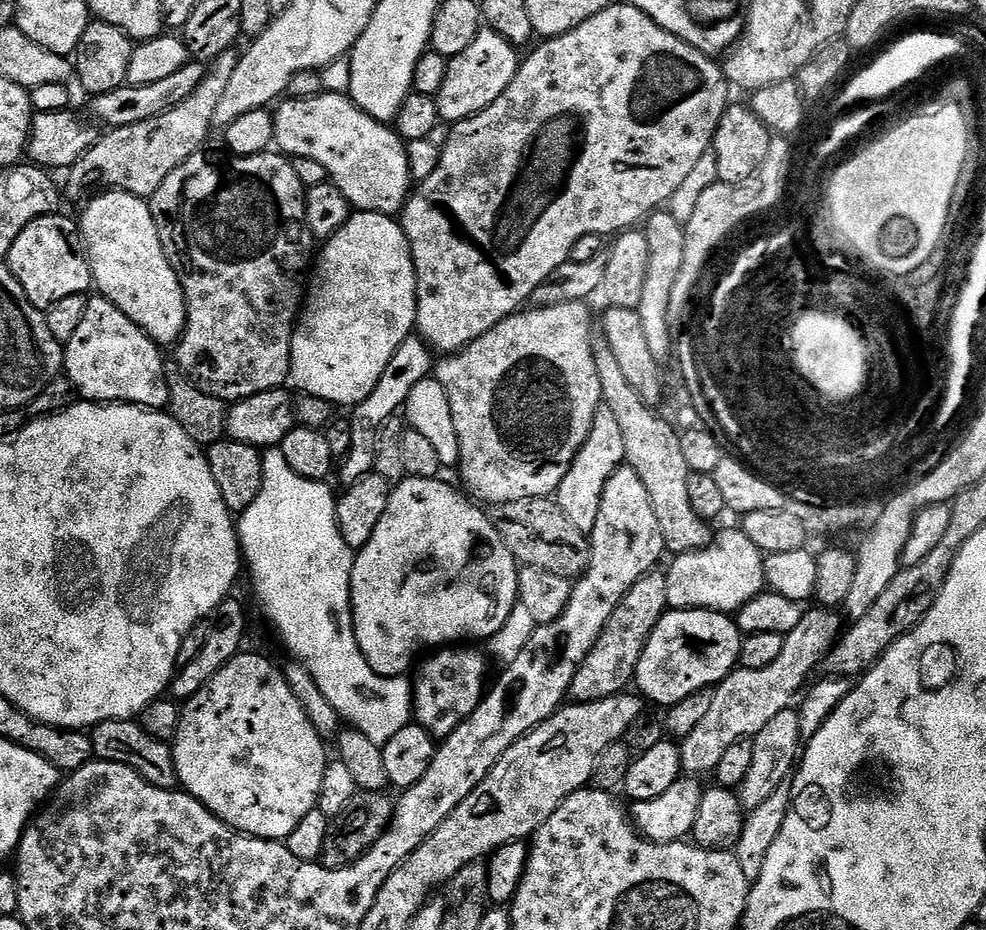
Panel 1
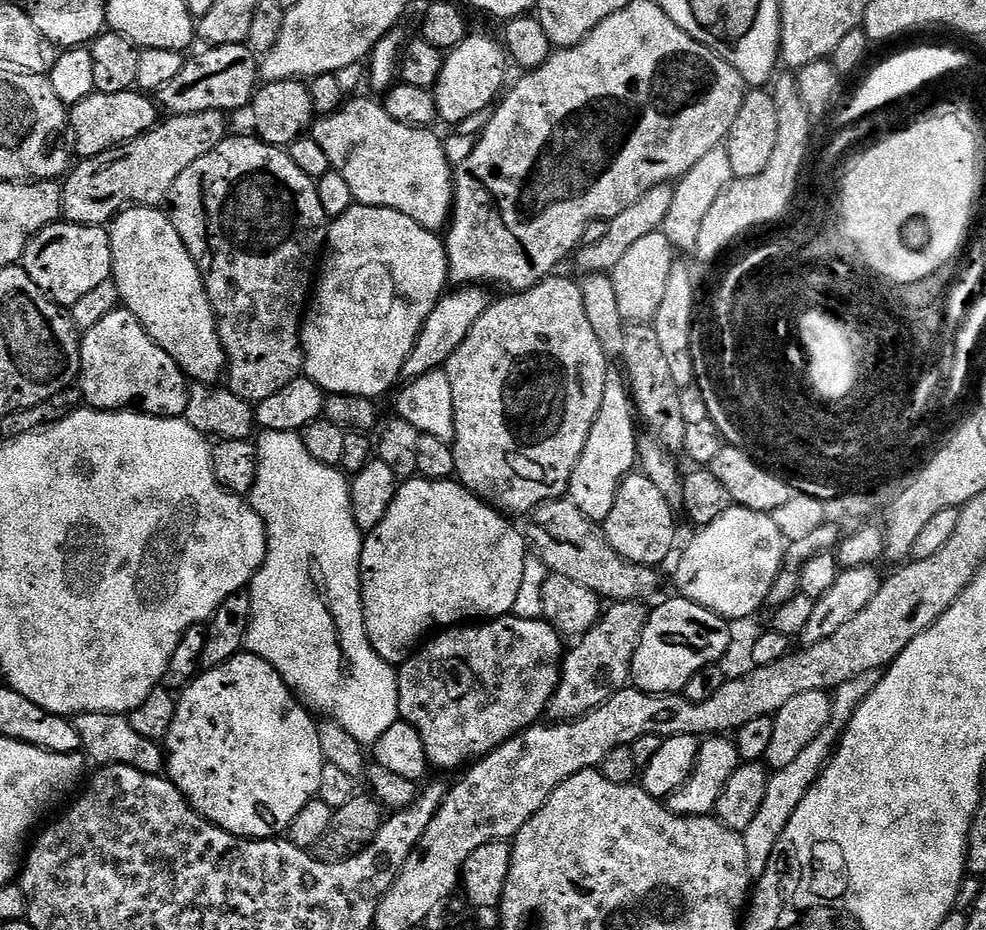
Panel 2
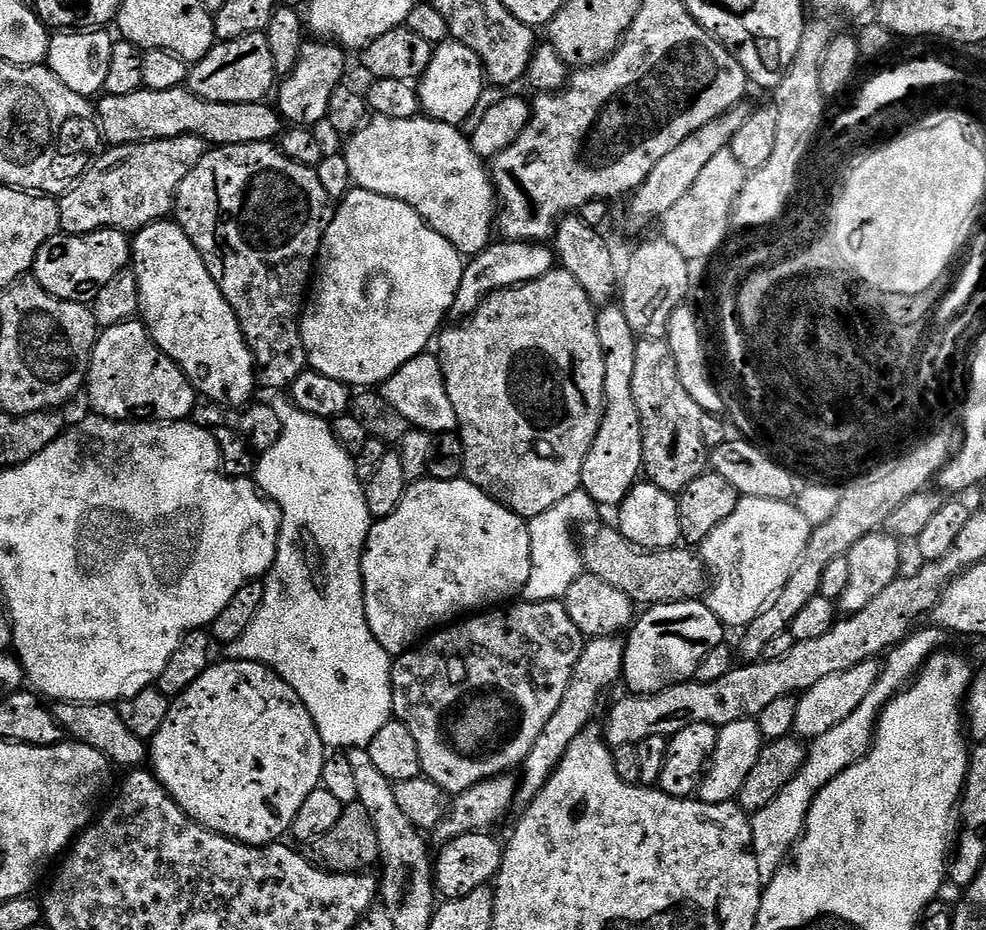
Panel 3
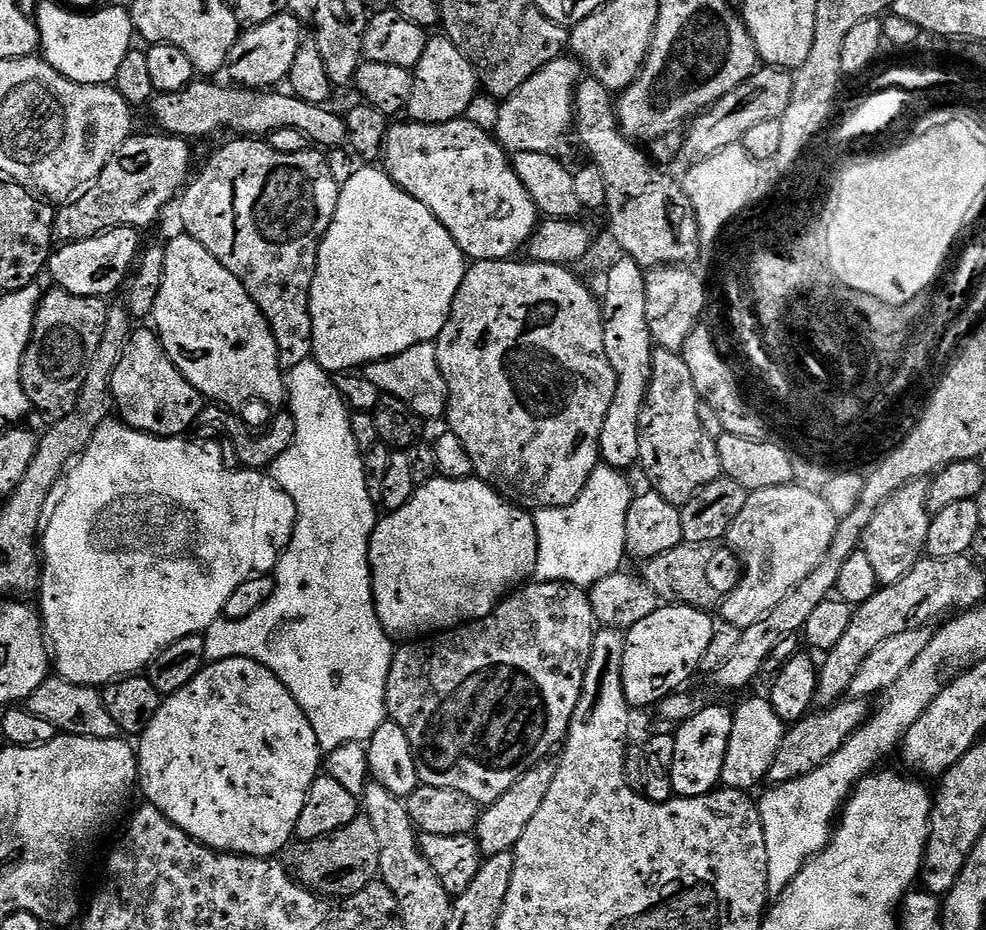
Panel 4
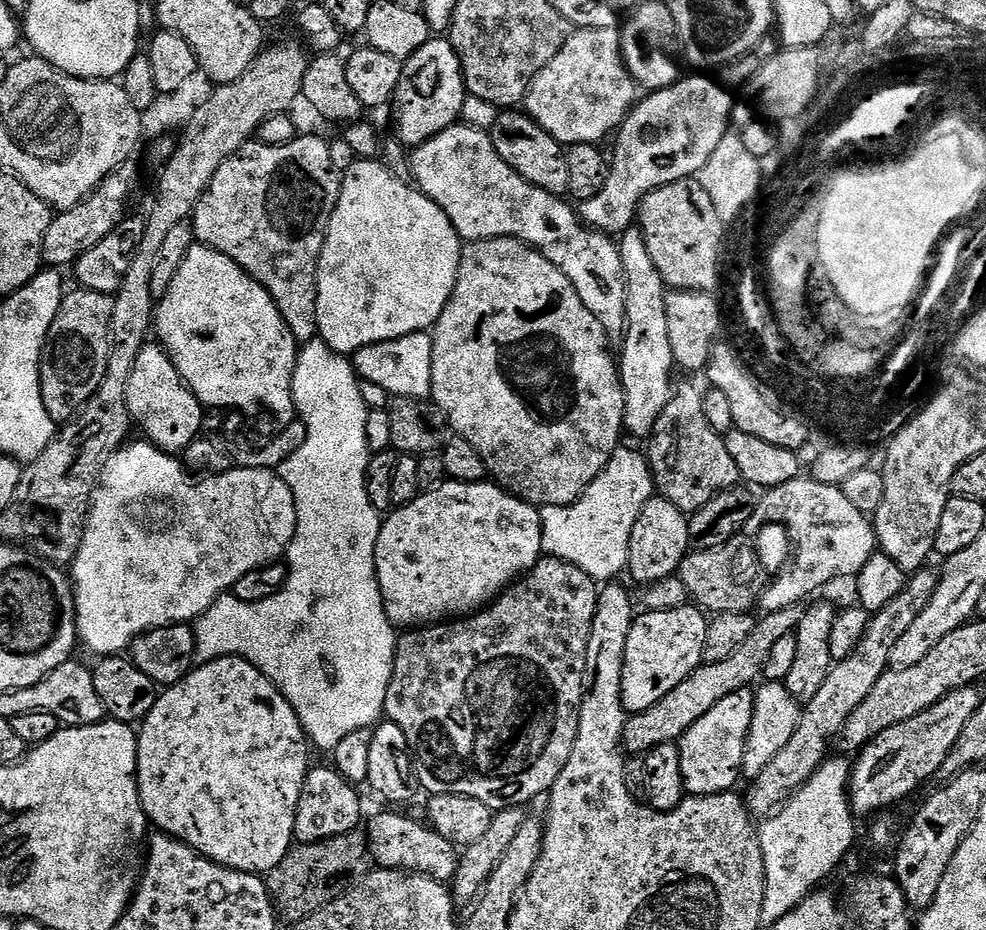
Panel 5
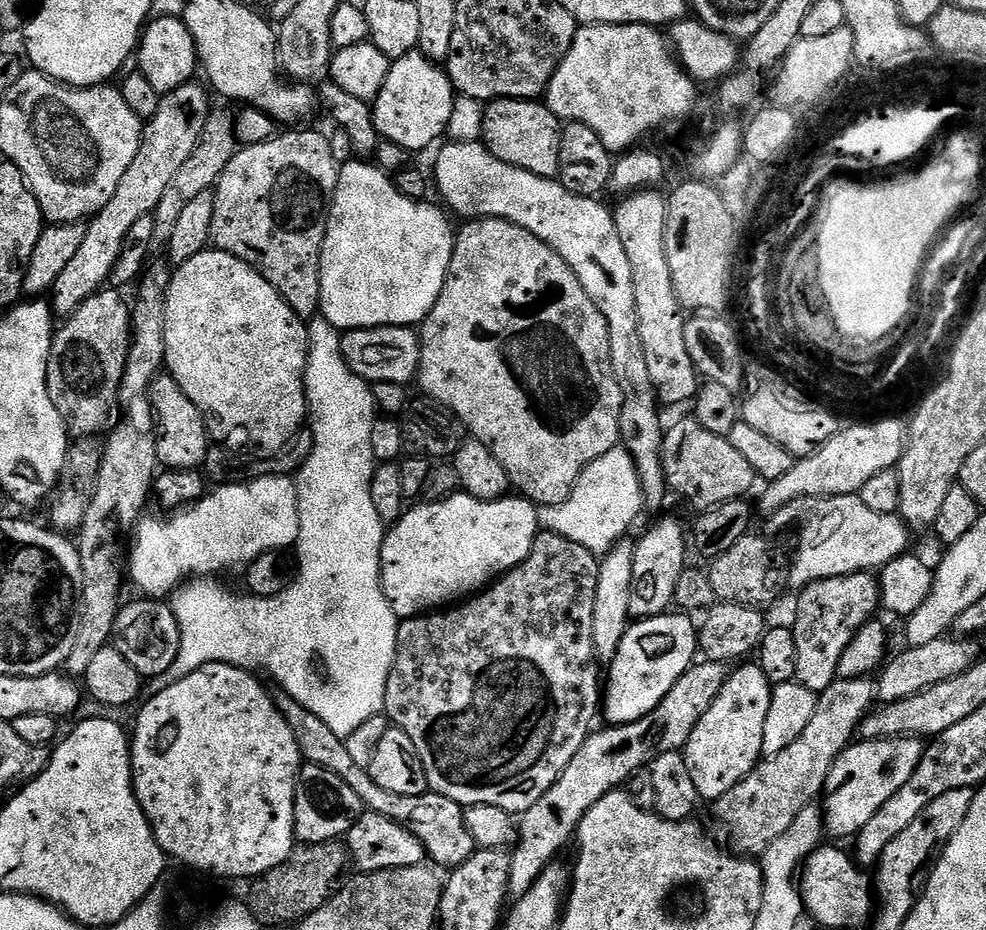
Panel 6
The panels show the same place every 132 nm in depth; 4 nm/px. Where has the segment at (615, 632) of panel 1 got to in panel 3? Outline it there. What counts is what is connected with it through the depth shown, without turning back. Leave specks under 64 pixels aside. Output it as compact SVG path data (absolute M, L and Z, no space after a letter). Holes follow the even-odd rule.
M594 636L585 643L582 658L578 658L578 666L574 666L574 674L570 674L570 686L566 686L566 694L562 694L562 702L558 710L554 710L554 718L546 722L542 734L534 742L534 750L524 759L518 772L518 787L515 803L527 806L534 802L534 798L550 782L556 772L556 767L562 762L566 750L570 750L570 742L582 734L593 723L596 707L604 696L604 691L615 680L621 679L624 670L625 641L620 636Z

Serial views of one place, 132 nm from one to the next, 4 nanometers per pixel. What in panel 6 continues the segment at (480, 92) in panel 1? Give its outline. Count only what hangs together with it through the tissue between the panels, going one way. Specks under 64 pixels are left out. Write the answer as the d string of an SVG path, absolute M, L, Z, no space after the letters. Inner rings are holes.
M419 50L406 54L392 61L386 82L372 104L376 131L384 140L416 154L447 133L457 95L447 71L437 61L424 56Z

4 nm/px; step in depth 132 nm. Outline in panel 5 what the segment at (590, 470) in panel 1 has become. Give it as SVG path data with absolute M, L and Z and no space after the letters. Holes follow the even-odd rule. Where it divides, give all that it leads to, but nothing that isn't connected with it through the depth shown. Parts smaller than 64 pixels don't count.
M633 226L628 229L619 237L618 247L620 249L620 257L622 258L622 270L624 271L624 281L626 282L626 318L628 319L624 324L624 338L618 348L618 367L620 370L620 385L624 391L624 432L627 435L632 436L646 436L646 438L652 436L654 426L658 422L658 418L662 414L662 410L666 410L668 401L672 399L674 395L674 383L672 384L672 368L676 364L674 354L670 350L670 332L666 330L666 285L662 274L658 274L658 266L654 266L654 260L650 258L650 252L646 250L646 242L644 236L640 233L639 227Z

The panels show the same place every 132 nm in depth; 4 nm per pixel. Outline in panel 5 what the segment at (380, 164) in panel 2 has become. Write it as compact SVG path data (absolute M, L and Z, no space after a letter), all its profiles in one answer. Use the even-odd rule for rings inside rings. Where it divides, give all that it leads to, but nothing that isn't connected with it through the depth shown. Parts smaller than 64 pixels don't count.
M457 122L451 128L442 130L434 138L415 145L410 152L410 176L415 187L420 189L420 193L434 201L446 214L446 218L450 218L461 241L514 238L535 248L551 264L558 266L558 270L562 270L566 278L570 278L586 310L590 310L590 314L594 314L594 318L602 322L602 330L608 335L609 341L623 341L624 324L628 320L626 282L617 241L605 233L587 227L580 219L577 209L567 199L526 182L526 178L510 170L510 166L502 162L498 150L494 150L494 142L487 131L480 131L463 122Z

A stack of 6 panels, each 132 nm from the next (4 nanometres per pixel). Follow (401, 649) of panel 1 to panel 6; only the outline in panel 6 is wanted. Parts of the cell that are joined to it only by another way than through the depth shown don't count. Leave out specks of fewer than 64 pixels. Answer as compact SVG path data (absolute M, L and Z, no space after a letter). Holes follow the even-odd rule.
M460 490L444 500L435 500L432 504L420 502L417 508L409 507L400 521L387 529L380 551L380 585L396 617L427 614L463 601L499 580L511 568L517 568L531 554L541 531L537 505L523 498L512 499L479 500Z

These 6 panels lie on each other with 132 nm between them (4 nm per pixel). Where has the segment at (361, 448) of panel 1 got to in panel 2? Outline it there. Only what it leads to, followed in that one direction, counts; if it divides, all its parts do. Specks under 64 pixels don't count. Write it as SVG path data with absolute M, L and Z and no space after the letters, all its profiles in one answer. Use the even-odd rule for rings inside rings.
M460 286L452 291L441 296L434 310L430 310L430 318L426 318L414 342L414 348L410 350L410 356L404 363L402 376L405 381L417 380L422 374L441 371L447 365L450 354L454 354L454 350L458 350L462 342L466 342L466 334L470 334L474 322L482 318L482 314L489 306L490 296L484 293L487 291L483 287Z

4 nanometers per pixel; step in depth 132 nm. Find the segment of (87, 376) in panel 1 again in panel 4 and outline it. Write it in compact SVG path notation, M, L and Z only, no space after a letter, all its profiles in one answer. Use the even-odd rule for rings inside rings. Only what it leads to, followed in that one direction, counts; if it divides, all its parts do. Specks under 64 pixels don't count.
M137 327L124 346L124 353L114 366L112 403L119 419L130 428L152 436L180 438L193 431L196 419L204 412L206 401L170 362L160 344L160 337L151 327Z

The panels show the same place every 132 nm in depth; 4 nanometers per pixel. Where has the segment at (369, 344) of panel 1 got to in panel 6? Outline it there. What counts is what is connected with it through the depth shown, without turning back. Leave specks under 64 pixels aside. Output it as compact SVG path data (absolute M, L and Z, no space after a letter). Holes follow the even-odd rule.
M353 158L341 164L320 255L319 315L341 333L359 328L412 328L423 324L442 294L455 245L454 228L432 202L412 200L401 194L393 177L375 163Z

